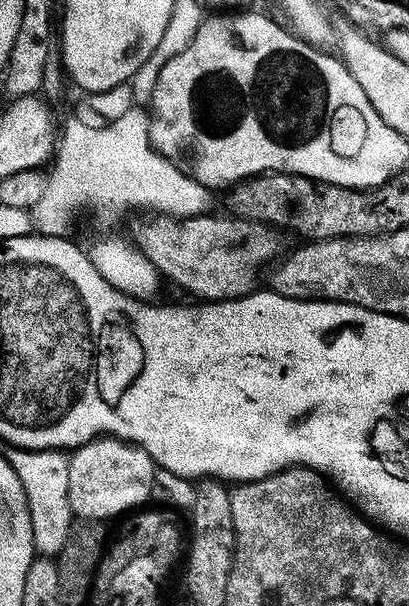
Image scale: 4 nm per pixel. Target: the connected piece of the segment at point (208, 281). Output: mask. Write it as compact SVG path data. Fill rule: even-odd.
M162 213L148 214L146 216L148 219L132 225L131 231L135 234L133 243L156 266L164 280L172 279L177 286L184 287L191 295L196 295L194 297L196 300L239 299L242 295L249 295L256 290L255 278L258 277L259 270L280 258L279 250L283 247L284 236L271 224L259 223L256 219L211 214L204 213L183 218Z

